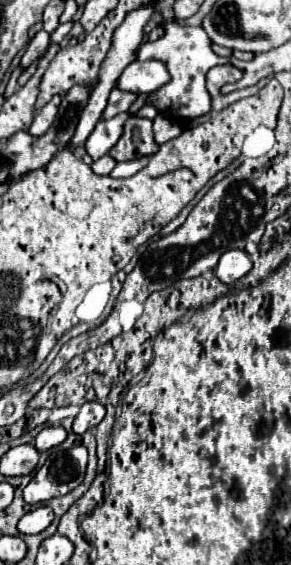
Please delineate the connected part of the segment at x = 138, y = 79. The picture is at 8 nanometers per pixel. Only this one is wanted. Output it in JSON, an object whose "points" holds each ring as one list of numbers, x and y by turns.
{"points":[[133,61,123,69,117,87,133,93,155,93,169,79,171,75,161,61]]}

